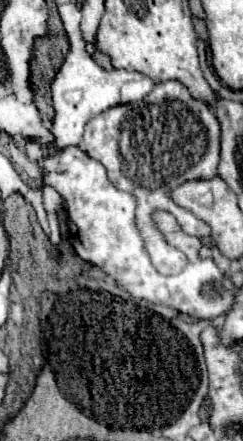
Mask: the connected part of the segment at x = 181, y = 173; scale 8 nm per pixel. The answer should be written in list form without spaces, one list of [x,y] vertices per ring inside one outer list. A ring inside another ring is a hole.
[[[160,82],[142,102],[120,104],[94,116],[86,124],[84,142],[86,154],[108,170],[110,182],[118,190],[136,198],[136,226],[144,238],[146,252],[154,268],[162,274],[178,274],[188,258],[166,242],[164,234],[154,224],[152,214],[156,210],[166,210],[178,220],[186,234],[198,238],[212,234],[206,222],[198,220],[190,210],[178,206],[168,194],[182,182],[210,180],[218,174],[216,166],[220,156],[220,130],[214,112],[204,102],[192,98],[186,86],[180,82]],[[162,140],[166,140],[166,148],[162,146]]]

